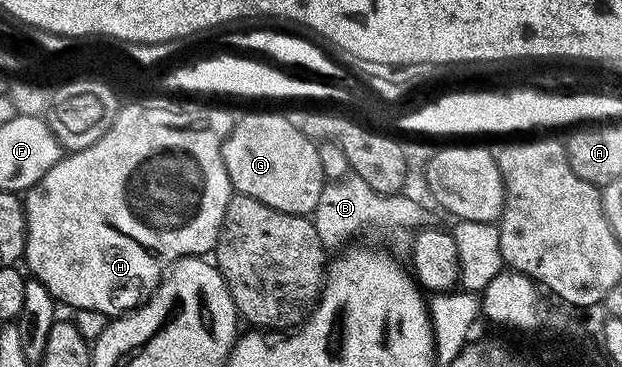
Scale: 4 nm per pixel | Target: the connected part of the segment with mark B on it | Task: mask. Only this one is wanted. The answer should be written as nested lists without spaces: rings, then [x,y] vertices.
[[[353,173],[324,185],[312,218],[315,231],[326,249],[341,248],[348,243],[346,241],[364,231],[386,231],[404,225],[448,229],[454,221],[452,214],[445,212],[443,215],[434,215],[401,193],[378,193],[361,176]]]

